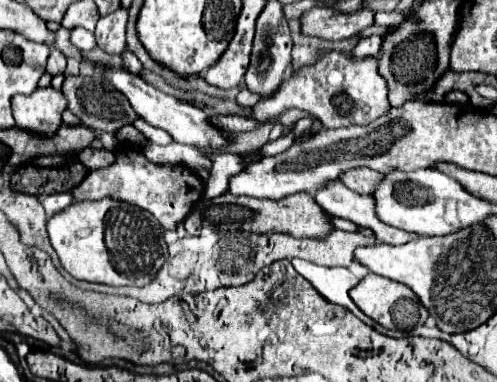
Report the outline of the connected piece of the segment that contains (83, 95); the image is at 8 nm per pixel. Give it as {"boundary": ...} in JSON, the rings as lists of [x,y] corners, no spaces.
{"boundary":[[[68,76],[64,80],[62,92],[68,100],[68,110],[72,114],[76,114],[82,120],[82,124],[92,128],[92,130],[116,134],[124,124],[132,124],[136,120],[136,112],[132,110],[128,98],[124,98],[124,94],[120,94],[112,84],[104,82],[100,76],[96,76],[96,78]]]}

